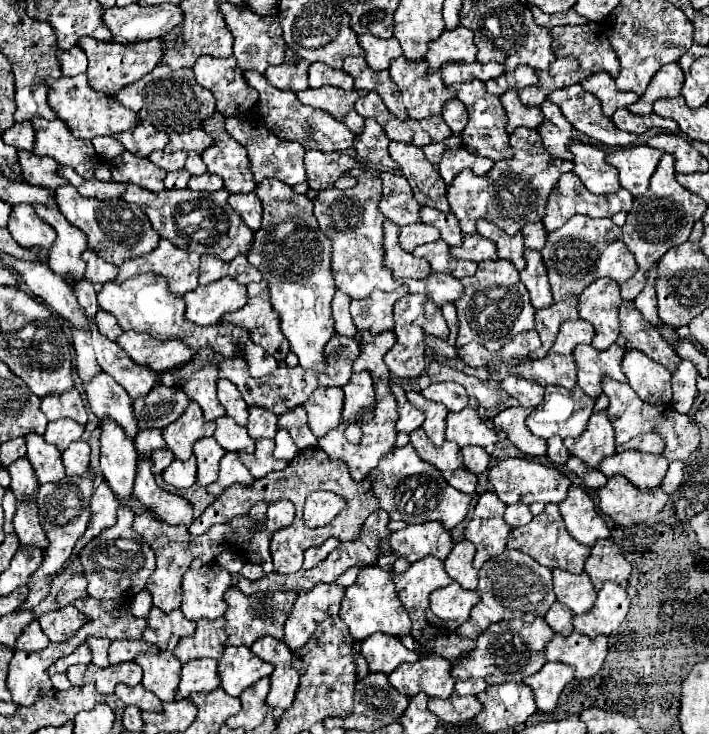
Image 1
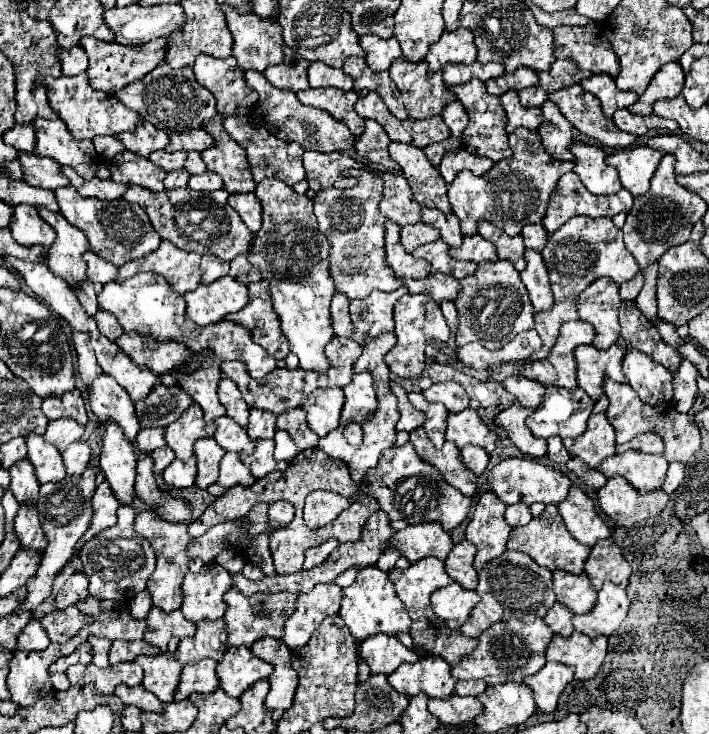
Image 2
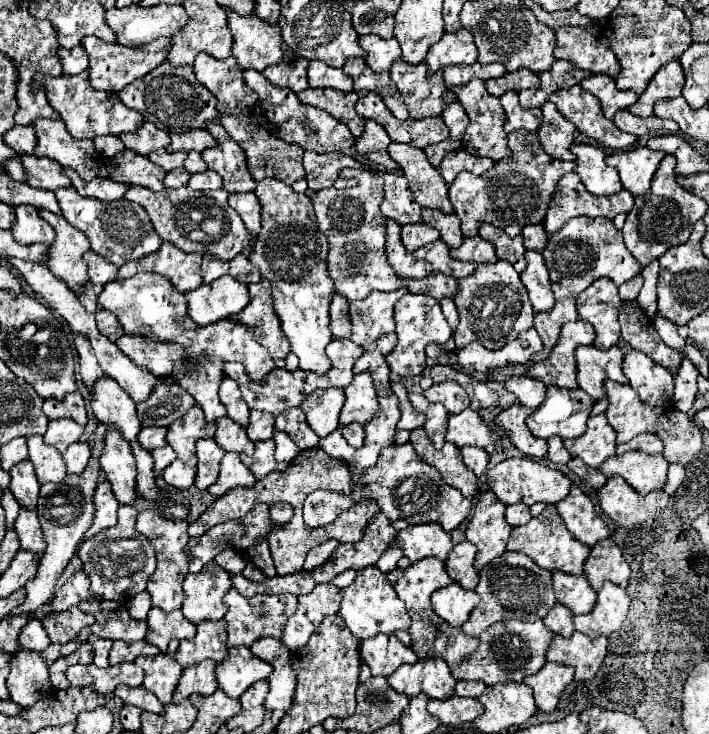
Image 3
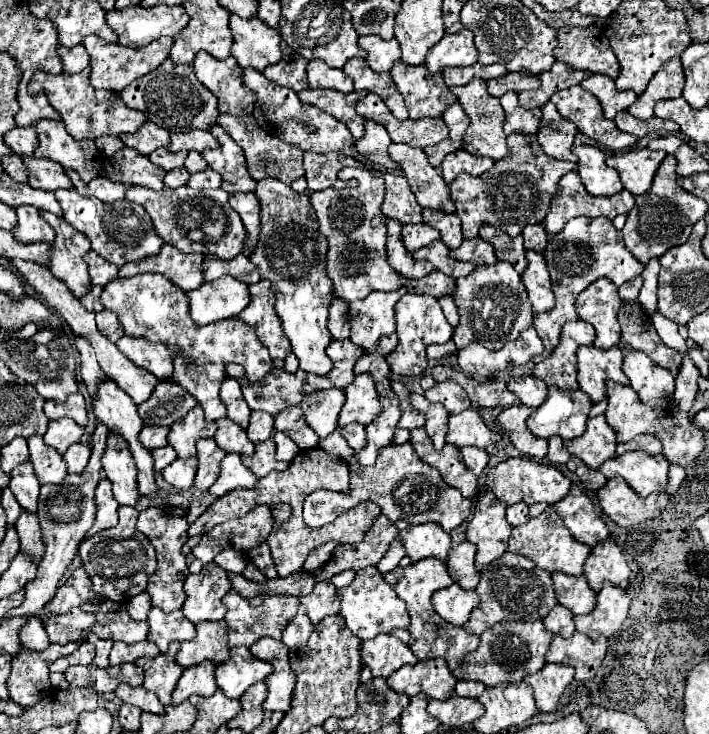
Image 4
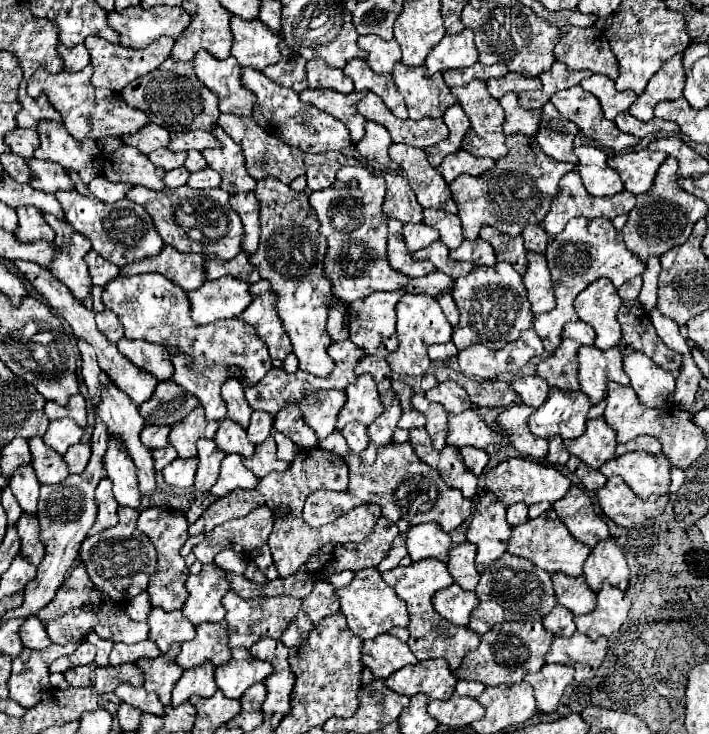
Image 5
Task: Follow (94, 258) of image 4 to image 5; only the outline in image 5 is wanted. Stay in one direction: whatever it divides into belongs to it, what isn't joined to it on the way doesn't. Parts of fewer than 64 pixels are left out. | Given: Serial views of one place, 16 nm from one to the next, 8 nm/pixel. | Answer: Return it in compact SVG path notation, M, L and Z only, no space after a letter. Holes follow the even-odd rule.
M90 250L86 256L84 256L88 268L90 268L90 276L92 276L92 284L94 286L106 286L110 280L114 280L120 272L118 266L114 266L112 262L104 260L102 256L98 256L94 250Z

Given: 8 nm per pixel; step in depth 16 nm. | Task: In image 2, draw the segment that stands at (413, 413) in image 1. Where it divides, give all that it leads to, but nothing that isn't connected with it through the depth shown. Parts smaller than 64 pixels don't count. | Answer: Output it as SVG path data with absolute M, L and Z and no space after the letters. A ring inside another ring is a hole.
M392 382L390 388L392 388L392 392L394 392L396 398L398 398L398 410L400 410L400 420L398 420L398 424L396 424L396 430L412 432L412 430L420 428L420 426L424 424L424 414L422 414L420 410L416 410L416 408L408 402L406 390L404 390L400 384Z

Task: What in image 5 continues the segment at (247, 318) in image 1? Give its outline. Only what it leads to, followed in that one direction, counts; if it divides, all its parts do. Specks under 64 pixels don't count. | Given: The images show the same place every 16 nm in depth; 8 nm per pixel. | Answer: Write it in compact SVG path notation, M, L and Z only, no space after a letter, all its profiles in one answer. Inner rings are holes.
M268 280L250 284L250 292L252 292L252 302L238 318L256 328L256 334L260 336L260 340L264 340L272 358L284 360L292 352L292 344L284 334L280 316L276 314L276 296Z

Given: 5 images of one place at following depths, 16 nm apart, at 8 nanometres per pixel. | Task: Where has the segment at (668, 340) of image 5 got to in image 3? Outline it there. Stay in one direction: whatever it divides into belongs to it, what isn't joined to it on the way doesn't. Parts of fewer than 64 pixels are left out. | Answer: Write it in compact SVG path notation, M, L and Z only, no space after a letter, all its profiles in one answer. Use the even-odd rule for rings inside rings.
M656 316L654 326L656 326L660 338L662 338L666 345L686 345L686 340L678 334L678 326L676 324L670 324L664 318Z

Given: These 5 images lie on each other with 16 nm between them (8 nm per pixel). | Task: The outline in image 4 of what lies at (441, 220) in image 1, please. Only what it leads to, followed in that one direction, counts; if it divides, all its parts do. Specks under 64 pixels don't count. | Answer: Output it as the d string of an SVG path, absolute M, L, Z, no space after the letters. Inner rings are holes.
M422 210L422 218L424 222L432 222L434 218L434 228L440 232L444 244L448 244L448 248L456 248L462 244L464 236L460 230L460 218L456 214L444 214L440 210Z

